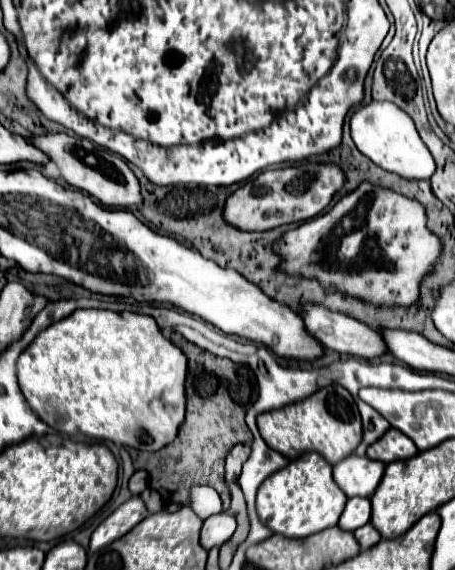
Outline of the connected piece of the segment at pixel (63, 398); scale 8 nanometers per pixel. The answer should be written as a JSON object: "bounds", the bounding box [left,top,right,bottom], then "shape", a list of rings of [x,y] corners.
{"bounds":[18,310,186,452],"shape":[[[76,310],[72,312],[68,318],[54,322],[52,326],[44,328],[34,342],[20,354],[18,358],[18,384],[20,390],[26,398],[26,402],[30,404],[30,408],[38,414],[38,418],[42,422],[46,422],[48,426],[52,426],[58,432],[66,432],[66,434],[86,434],[98,440],[110,440],[128,448],[136,448],[136,450],[146,450],[146,452],[154,452],[164,448],[166,444],[170,444],[176,434],[180,424],[184,422],[184,412],[186,412],[186,394],[184,394],[184,380],[186,380],[186,356],[182,354],[180,348],[176,348],[168,338],[162,336],[156,320],[152,316],[146,314],[136,314],[136,312],[126,312],[126,318],[118,312],[110,312],[110,310]]]}

